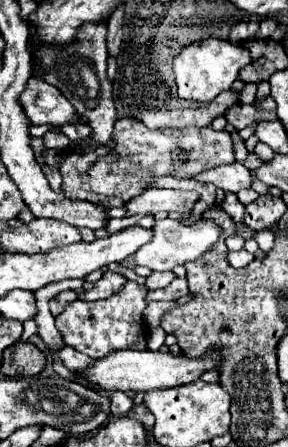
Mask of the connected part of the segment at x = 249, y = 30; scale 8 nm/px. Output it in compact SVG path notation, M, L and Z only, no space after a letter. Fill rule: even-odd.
M240 21L240 23L236 23L236 25L232 27L232 31L230 31L230 41L240 43L240 41L244 41L244 39L254 39L256 31L258 31L258 23L256 23L256 21Z

